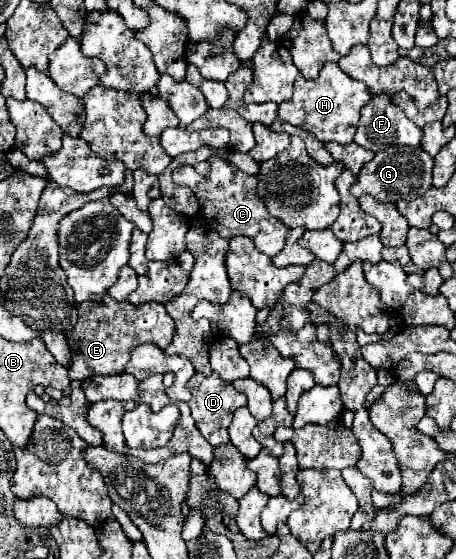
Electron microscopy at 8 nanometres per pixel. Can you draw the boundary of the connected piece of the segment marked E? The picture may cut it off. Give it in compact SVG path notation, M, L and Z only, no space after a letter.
M108 294L102 296L102 302L82 302L78 304L78 322L74 330L66 336L72 350L70 380L82 380L94 374L122 374L130 360L130 352L138 344L152 342L164 350L170 344L172 336L174 320L158 302L134 306L130 302L116 302Z

